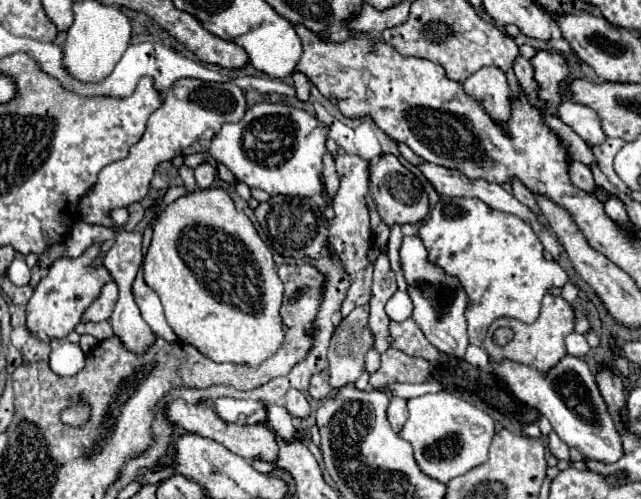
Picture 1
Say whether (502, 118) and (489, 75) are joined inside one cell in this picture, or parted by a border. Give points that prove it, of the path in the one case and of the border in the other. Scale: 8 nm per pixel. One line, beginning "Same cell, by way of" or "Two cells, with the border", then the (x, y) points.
Same cell, by way of (498, 104)

